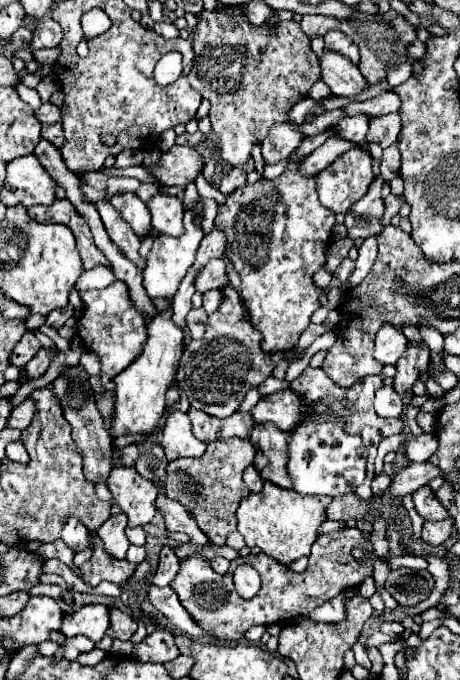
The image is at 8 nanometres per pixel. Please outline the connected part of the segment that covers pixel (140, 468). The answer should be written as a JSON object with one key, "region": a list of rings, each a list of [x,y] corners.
{"region":[[[147,443],[145,449],[141,449],[141,457],[135,461],[135,469],[141,477],[153,481],[155,485],[161,481],[165,481],[165,467],[167,467],[167,459],[165,453],[161,449],[161,445],[155,443]]]}

